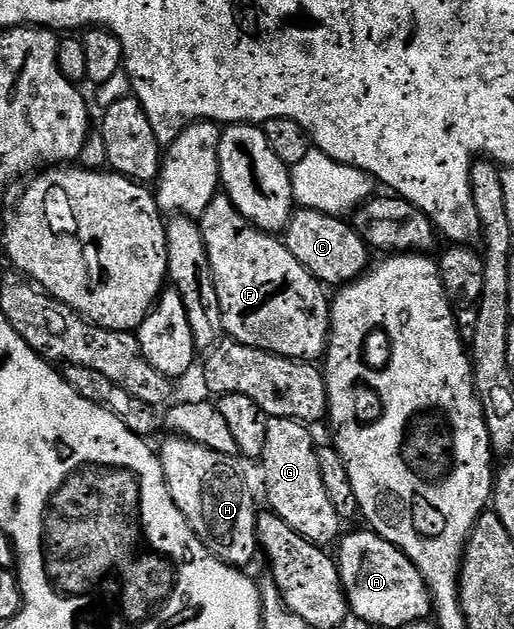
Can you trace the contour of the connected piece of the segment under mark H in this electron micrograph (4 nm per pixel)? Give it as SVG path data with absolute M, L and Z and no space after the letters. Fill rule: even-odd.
M176 435L159 445L159 456L167 491L175 499L175 507L183 511L195 535L224 565L249 567L253 556L258 556L257 515L259 506L253 502L253 493L241 474L237 457L228 457L211 451L186 437Z

